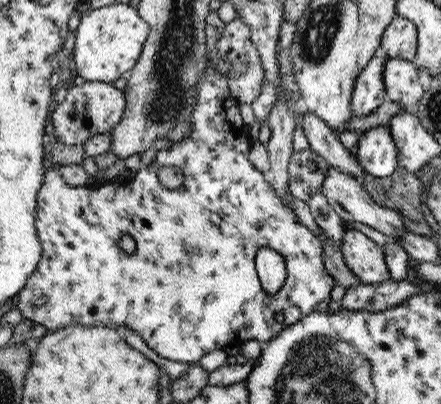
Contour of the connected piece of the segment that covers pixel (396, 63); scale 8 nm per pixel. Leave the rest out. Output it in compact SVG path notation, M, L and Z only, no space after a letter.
M401 58L387 59L383 69L386 99L401 105L400 113L414 111L423 97L423 87L419 83L418 69L414 61Z

